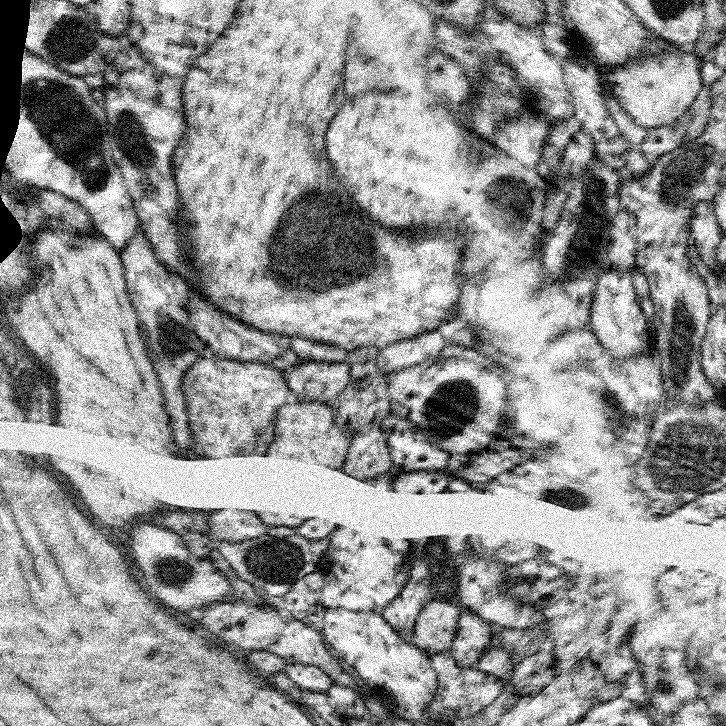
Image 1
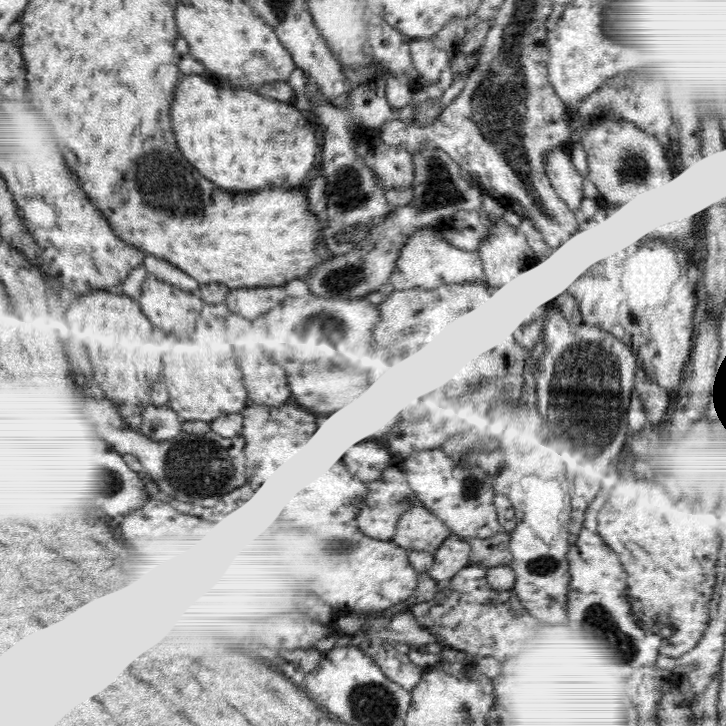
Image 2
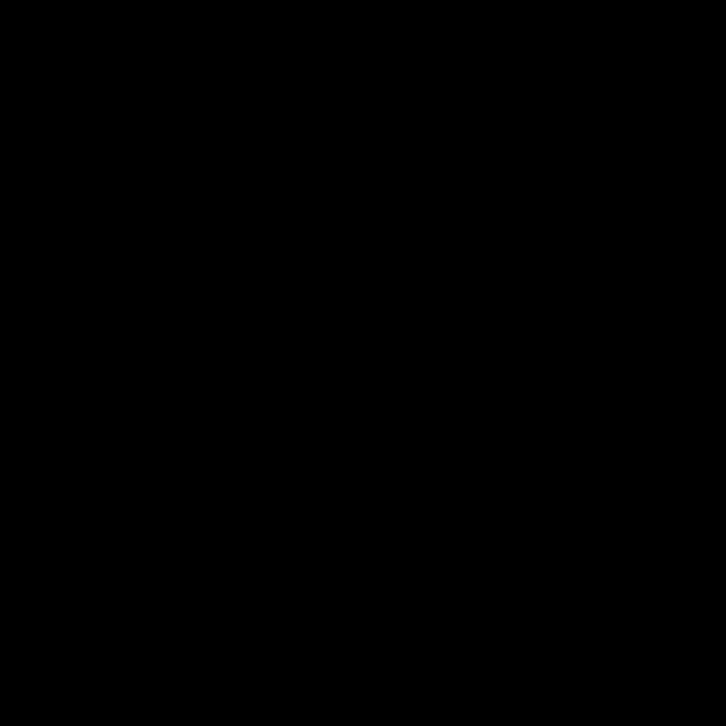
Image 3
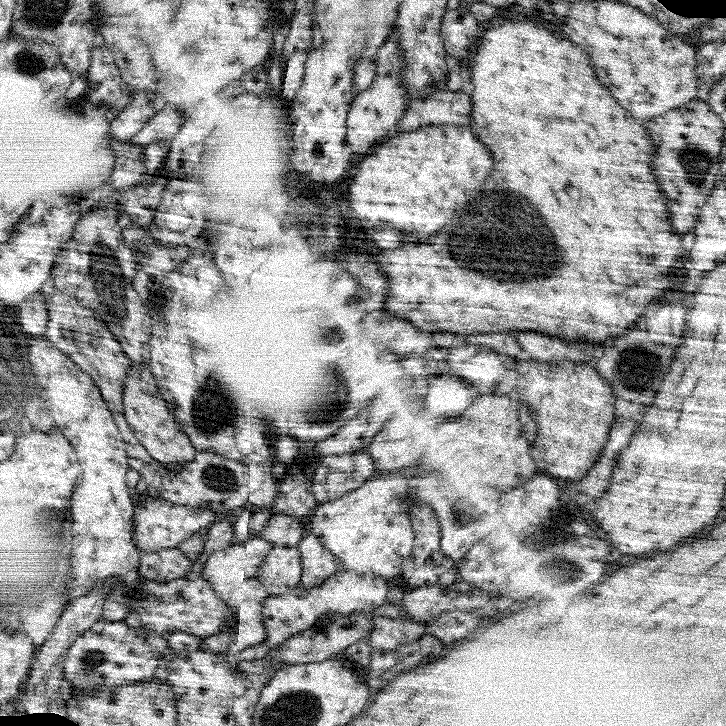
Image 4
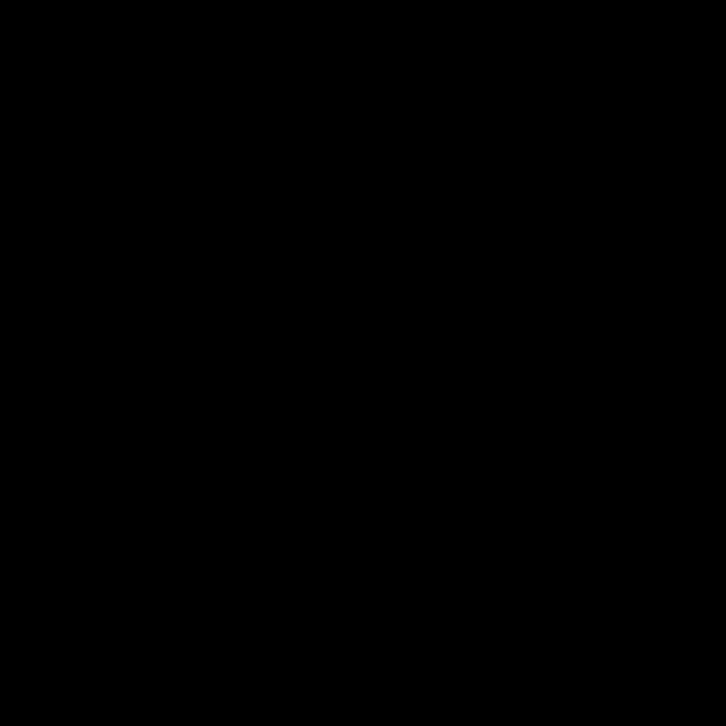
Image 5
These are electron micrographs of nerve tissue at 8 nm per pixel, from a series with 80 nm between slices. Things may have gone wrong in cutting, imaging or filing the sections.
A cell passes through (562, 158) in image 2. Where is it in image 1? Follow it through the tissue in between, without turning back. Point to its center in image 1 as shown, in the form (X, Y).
(708, 238)

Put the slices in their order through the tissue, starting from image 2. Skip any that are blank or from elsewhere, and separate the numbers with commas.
2, 1, 4

